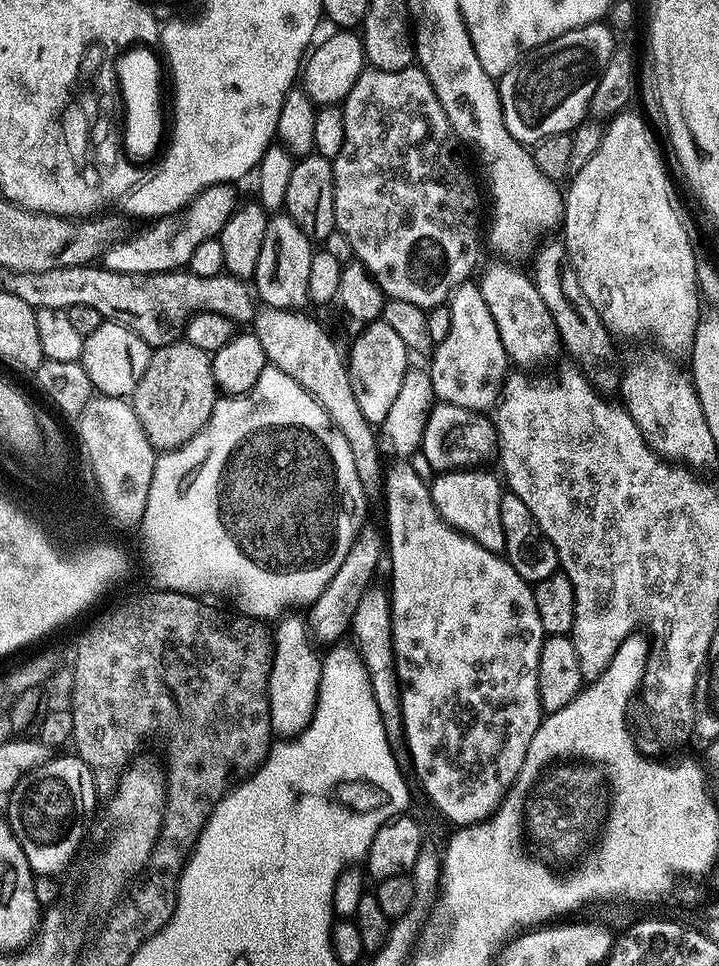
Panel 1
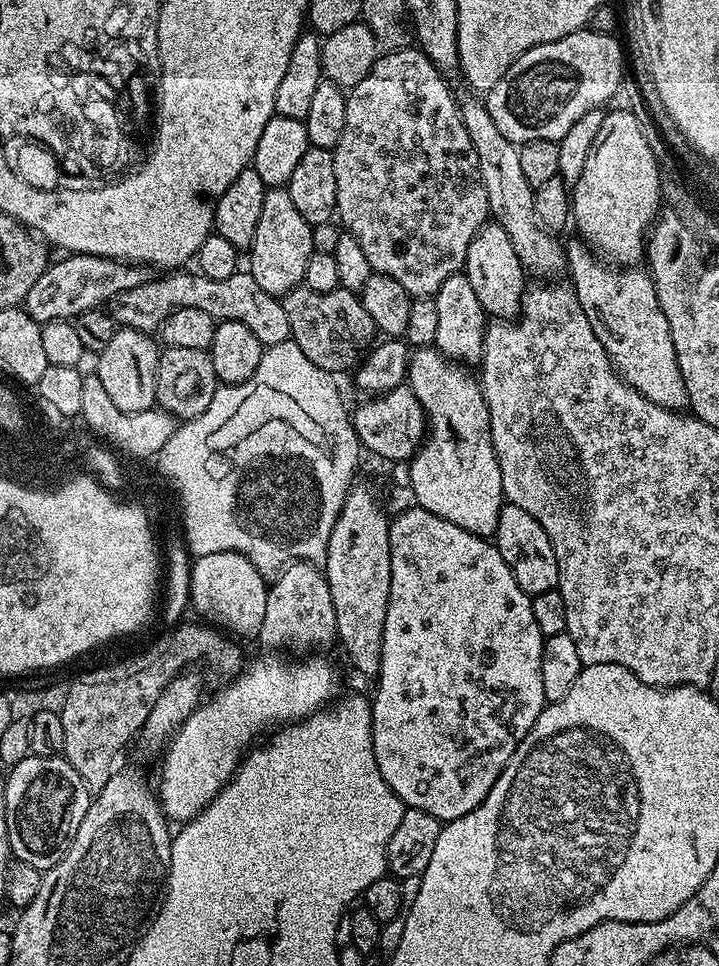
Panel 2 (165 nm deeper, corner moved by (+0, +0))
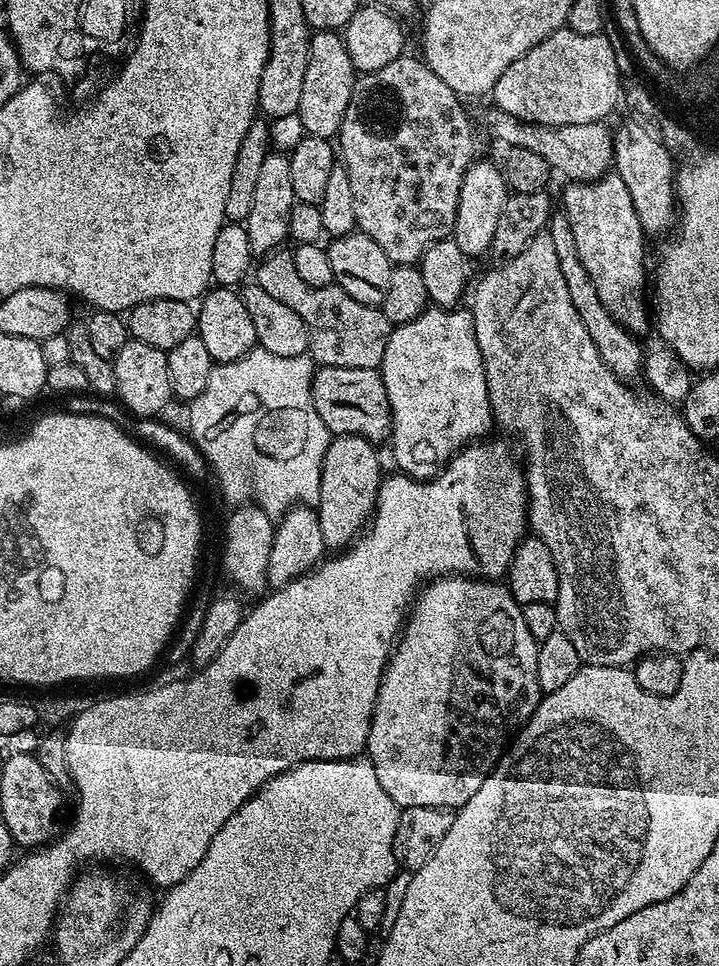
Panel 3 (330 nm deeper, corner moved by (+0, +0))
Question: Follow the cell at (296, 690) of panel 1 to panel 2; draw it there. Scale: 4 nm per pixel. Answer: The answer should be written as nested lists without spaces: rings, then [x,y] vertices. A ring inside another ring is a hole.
[[[298,560],[288,565],[268,584],[266,598],[266,618],[262,621],[259,643],[265,644],[268,650],[284,650],[280,648],[308,648],[304,650],[320,650],[323,644],[336,640],[336,619],[334,618],[334,598],[330,598],[330,586],[323,571],[315,563]]]

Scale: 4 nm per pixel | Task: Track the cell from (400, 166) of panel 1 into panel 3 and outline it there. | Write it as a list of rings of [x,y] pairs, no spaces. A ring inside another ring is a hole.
[[[411,54],[394,58],[394,62],[390,62],[390,66],[382,66],[380,70],[365,73],[357,79],[350,104],[346,108],[346,116],[343,118],[342,126],[336,138],[338,152],[341,163],[350,177],[356,227],[370,238],[374,238],[374,242],[378,242],[378,246],[382,246],[382,250],[386,250],[386,258],[390,258],[393,265],[415,265],[423,258],[424,252],[432,244],[436,244],[439,240],[449,239],[456,231],[458,196],[462,190],[466,170],[474,162],[472,151],[476,148],[476,140],[472,137],[472,124],[468,121],[468,112],[464,109],[464,104],[465,101],[457,96],[454,90],[450,90],[450,86],[446,86],[446,82],[442,82],[442,78],[438,78],[438,74],[434,74],[434,70],[430,70],[430,66],[425,64],[423,59],[416,57],[415,60]]]

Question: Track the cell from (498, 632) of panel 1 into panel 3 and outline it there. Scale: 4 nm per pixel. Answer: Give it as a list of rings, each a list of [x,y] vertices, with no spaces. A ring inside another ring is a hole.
[[[472,574],[433,578],[417,591],[416,599],[412,602],[404,627],[394,645],[394,651],[384,667],[378,686],[378,698],[374,702],[366,755],[374,766],[374,774],[378,774],[378,782],[382,782],[382,790],[386,790],[390,798],[394,798],[400,809],[410,806],[434,806],[459,810],[466,802],[470,802],[470,798],[474,798],[474,794],[478,794],[478,786],[482,786],[484,779],[496,767],[510,741],[527,724],[536,707],[540,705],[541,699],[542,693],[538,682],[538,642],[530,634],[530,629],[522,618],[522,606],[513,598],[511,591],[495,579],[477,578]]]

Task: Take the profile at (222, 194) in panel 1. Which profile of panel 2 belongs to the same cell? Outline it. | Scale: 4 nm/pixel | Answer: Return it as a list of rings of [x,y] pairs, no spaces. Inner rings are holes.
[[[85,252],[68,254],[65,260],[49,263],[46,271],[30,286],[23,302],[23,309],[41,324],[61,318],[75,318],[91,308],[107,305],[126,288],[145,284],[150,272],[144,266],[129,266],[123,260],[111,260],[106,256],[91,256]]]

